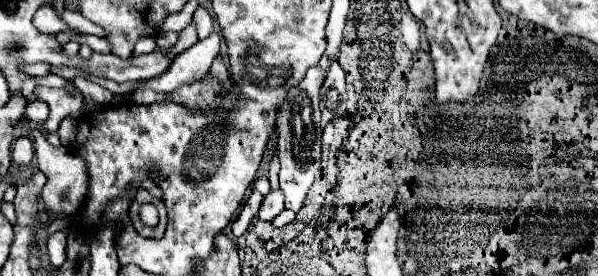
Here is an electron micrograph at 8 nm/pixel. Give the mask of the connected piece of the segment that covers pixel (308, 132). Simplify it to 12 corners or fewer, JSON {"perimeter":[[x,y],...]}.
{"perimeter":[[309,68],[277,114],[279,186],[295,214],[321,168],[319,90]]}

